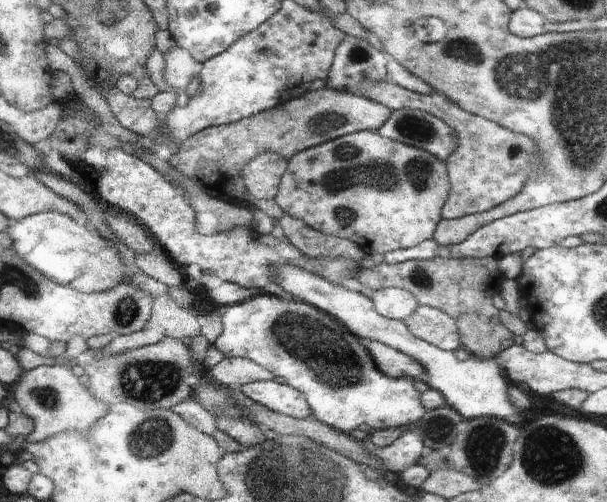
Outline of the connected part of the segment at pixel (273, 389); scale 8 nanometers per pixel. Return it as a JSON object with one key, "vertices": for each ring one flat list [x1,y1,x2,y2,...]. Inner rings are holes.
{"vertices":[[273,380,253,381,240,386,238,390,272,411,302,419,310,415,306,396,291,385]]}

